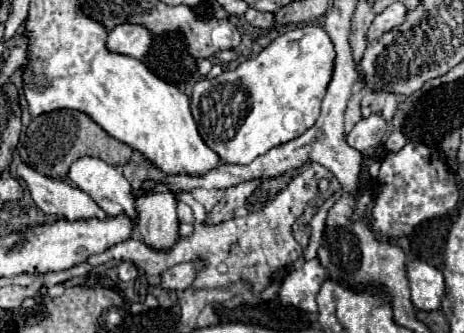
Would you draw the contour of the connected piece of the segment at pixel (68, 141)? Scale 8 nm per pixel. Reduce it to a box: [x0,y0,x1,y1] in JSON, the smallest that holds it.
[25,109,133,179]

